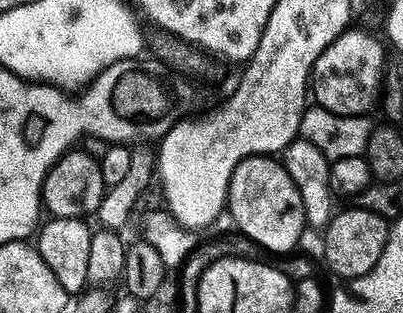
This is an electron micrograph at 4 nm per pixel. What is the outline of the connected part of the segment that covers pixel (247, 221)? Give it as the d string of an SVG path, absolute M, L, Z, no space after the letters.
M255 154L244 156L230 175L230 186L226 190L228 211L234 219L234 228L241 235L256 241L260 247L270 254L290 254L295 251L302 231L307 231L308 225L304 214L304 202L300 202L300 190L296 190L296 182L289 176L285 163L270 154Z

